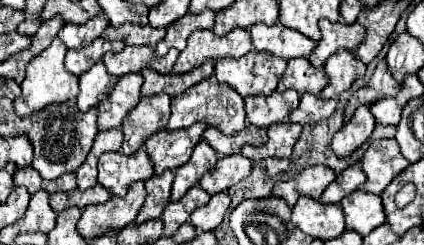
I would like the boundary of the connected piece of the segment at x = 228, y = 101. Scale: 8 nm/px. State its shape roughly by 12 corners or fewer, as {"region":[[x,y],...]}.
{"region":[[209,77],[171,99],[167,129],[245,125],[243,97]]}

